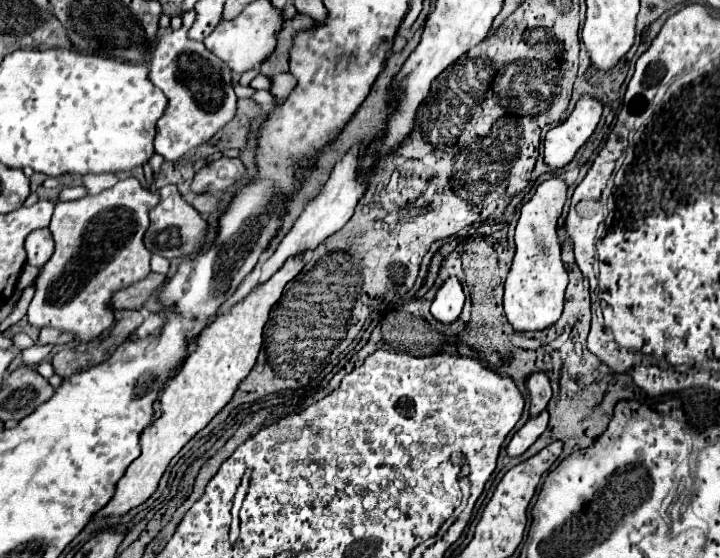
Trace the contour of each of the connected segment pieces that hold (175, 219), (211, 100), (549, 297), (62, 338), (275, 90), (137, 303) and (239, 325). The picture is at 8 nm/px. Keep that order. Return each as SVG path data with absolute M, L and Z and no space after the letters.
M164 186L156 190L156 194L160 194L160 202L150 210L150 226L144 234L144 246L152 254L160 254L168 260L200 252L206 236L206 222L202 216L180 196L176 186Z
M194 10L182 16L182 28L180 30L172 30L170 34L162 36L156 46L152 48L150 60L148 60L148 78L152 80L152 84L156 88L160 88L164 92L164 96L168 98L168 108L164 112L164 116L160 116L158 124L156 124L156 140L154 140L154 148L156 154L160 154L164 160L174 162L178 158L182 158L190 148L196 148L204 142L208 142L226 122L230 122L234 118L236 112L236 94L232 90L232 76L230 76L230 68L228 64L224 64L218 56L214 56L202 42L196 40L188 40L188 28L194 23Z
M552 176L536 186L534 196L522 204L514 234L516 254L504 284L504 312L514 330L544 330L552 326L564 306L564 290L568 286L568 272L560 260L558 218L566 204L568 184Z
M42 328L40 330L40 338L38 338L38 344L66 344L74 340L74 336L68 336L68 332L60 332L56 328Z
M276 74L276 76L268 76L270 78L270 94L274 96L274 104L280 104L280 100L284 100L290 90L296 86L296 80L290 74Z
M150 272L144 280L136 282L136 284L130 284L130 288L122 288L112 298L112 310L136 310L136 308L142 308L142 304L150 298L150 294L156 288L160 288L164 284L164 280L166 280L166 276Z
M304 256L288 258L284 266L276 270L274 276L270 276L268 282L258 284L246 298L236 302L230 308L230 312L220 314L212 322L212 326L208 326L202 332L202 336L196 342L196 348L192 350L192 354L186 358L182 368L168 382L168 388L164 388L160 396L162 416L154 424L150 424L140 436L142 454L128 466L126 474L120 478L116 486L116 494L98 512L98 516L110 516L110 514L122 516L130 508L136 508L142 502L146 502L156 490L170 460L182 450L182 446L196 432L200 432L230 402L238 384L248 376L258 358L258 352L262 348L262 330L264 324L268 322L272 306L280 300L284 286L296 274L300 274L302 268L304 268Z

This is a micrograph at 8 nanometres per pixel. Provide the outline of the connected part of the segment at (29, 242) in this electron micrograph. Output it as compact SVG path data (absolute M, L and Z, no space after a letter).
M42 228L42 230L32 232L26 238L26 252L28 252L28 264L42 268L54 252L54 240L52 240L50 230Z

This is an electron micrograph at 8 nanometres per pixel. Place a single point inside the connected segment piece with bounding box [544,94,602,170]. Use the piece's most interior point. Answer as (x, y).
(562, 142)

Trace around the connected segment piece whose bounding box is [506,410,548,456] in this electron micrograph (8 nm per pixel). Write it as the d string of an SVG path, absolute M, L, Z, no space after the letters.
M542 410L538 416L530 418L530 420L512 436L512 440L510 440L508 448L506 448L508 456L520 456L520 454L524 454L524 452L540 438L540 434L546 430L546 426L548 426L548 410Z

